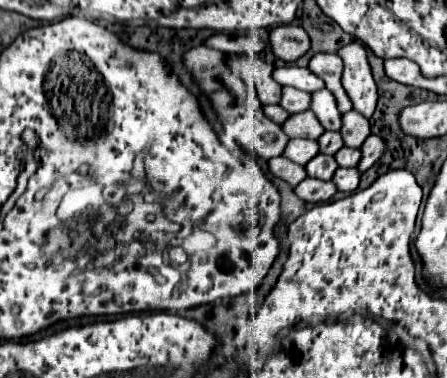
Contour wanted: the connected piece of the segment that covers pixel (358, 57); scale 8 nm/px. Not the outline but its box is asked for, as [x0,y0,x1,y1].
[337,42,377,118]

